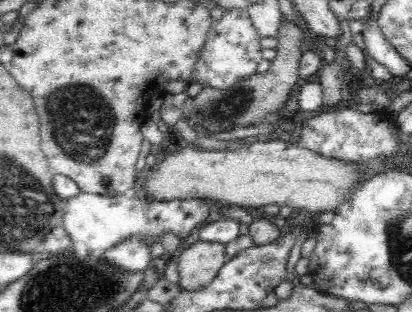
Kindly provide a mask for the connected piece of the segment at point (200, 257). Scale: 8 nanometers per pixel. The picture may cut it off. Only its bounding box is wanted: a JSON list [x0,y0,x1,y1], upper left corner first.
[175,241,224,291]

